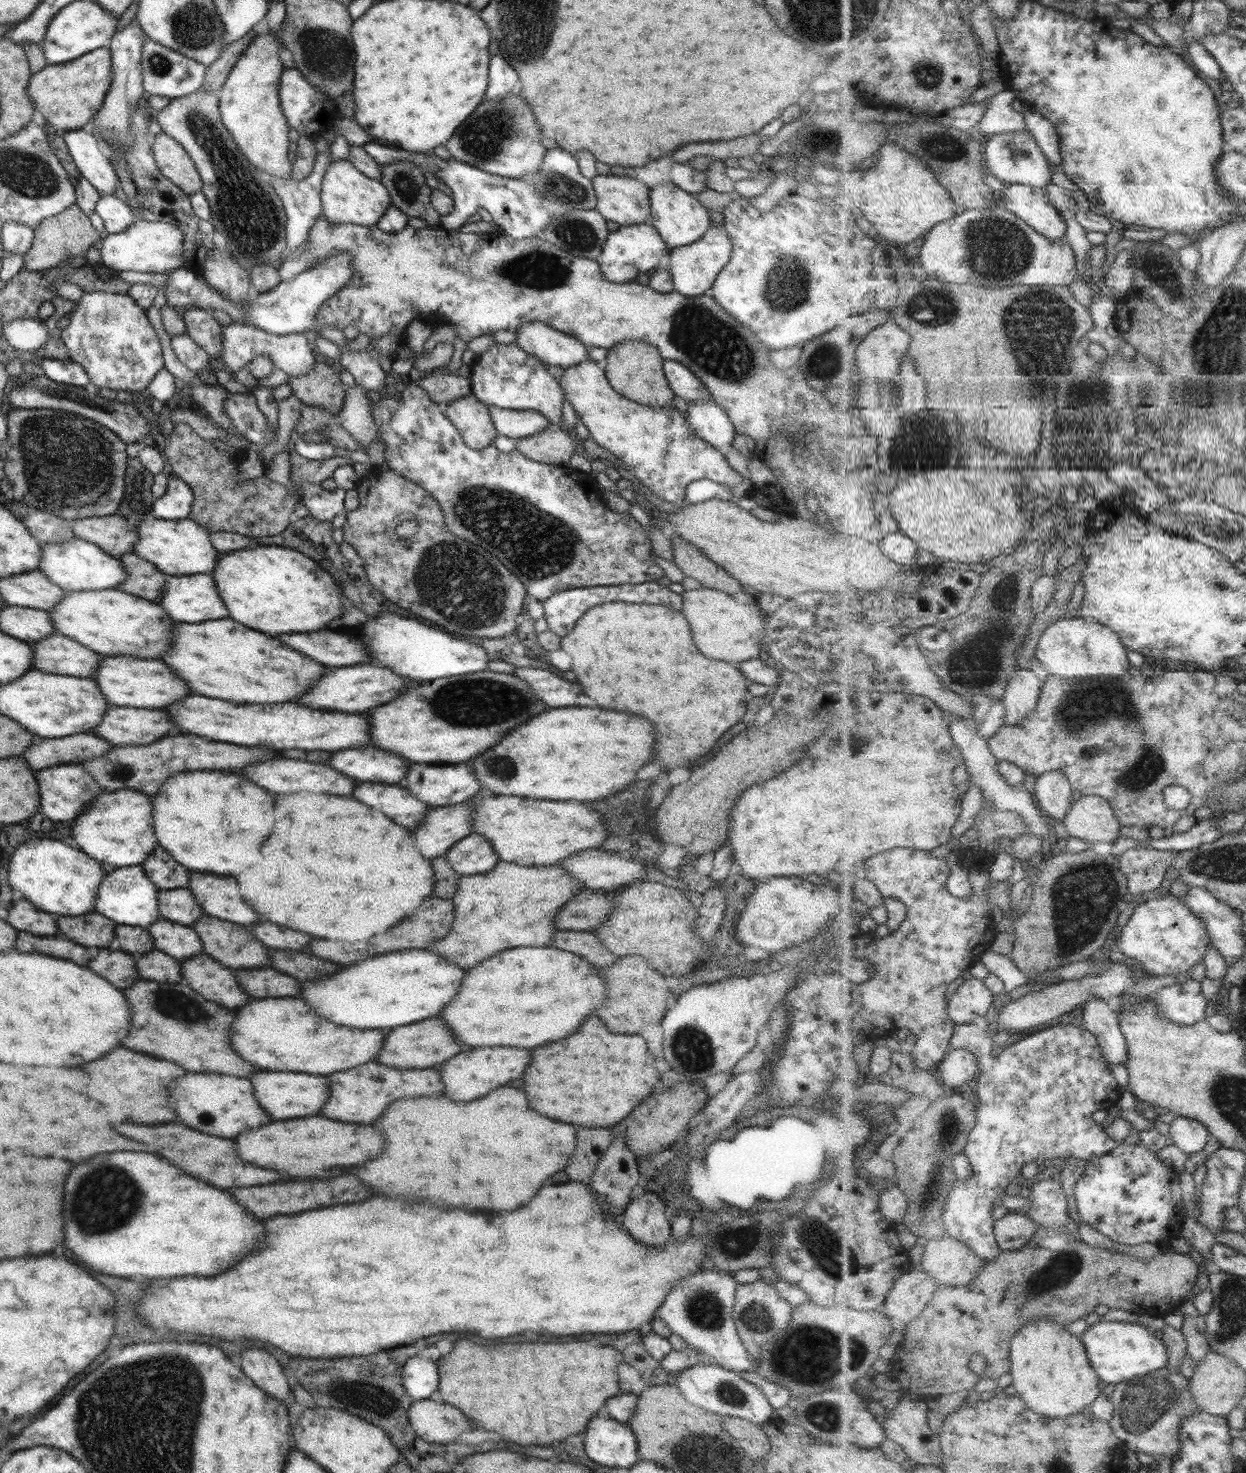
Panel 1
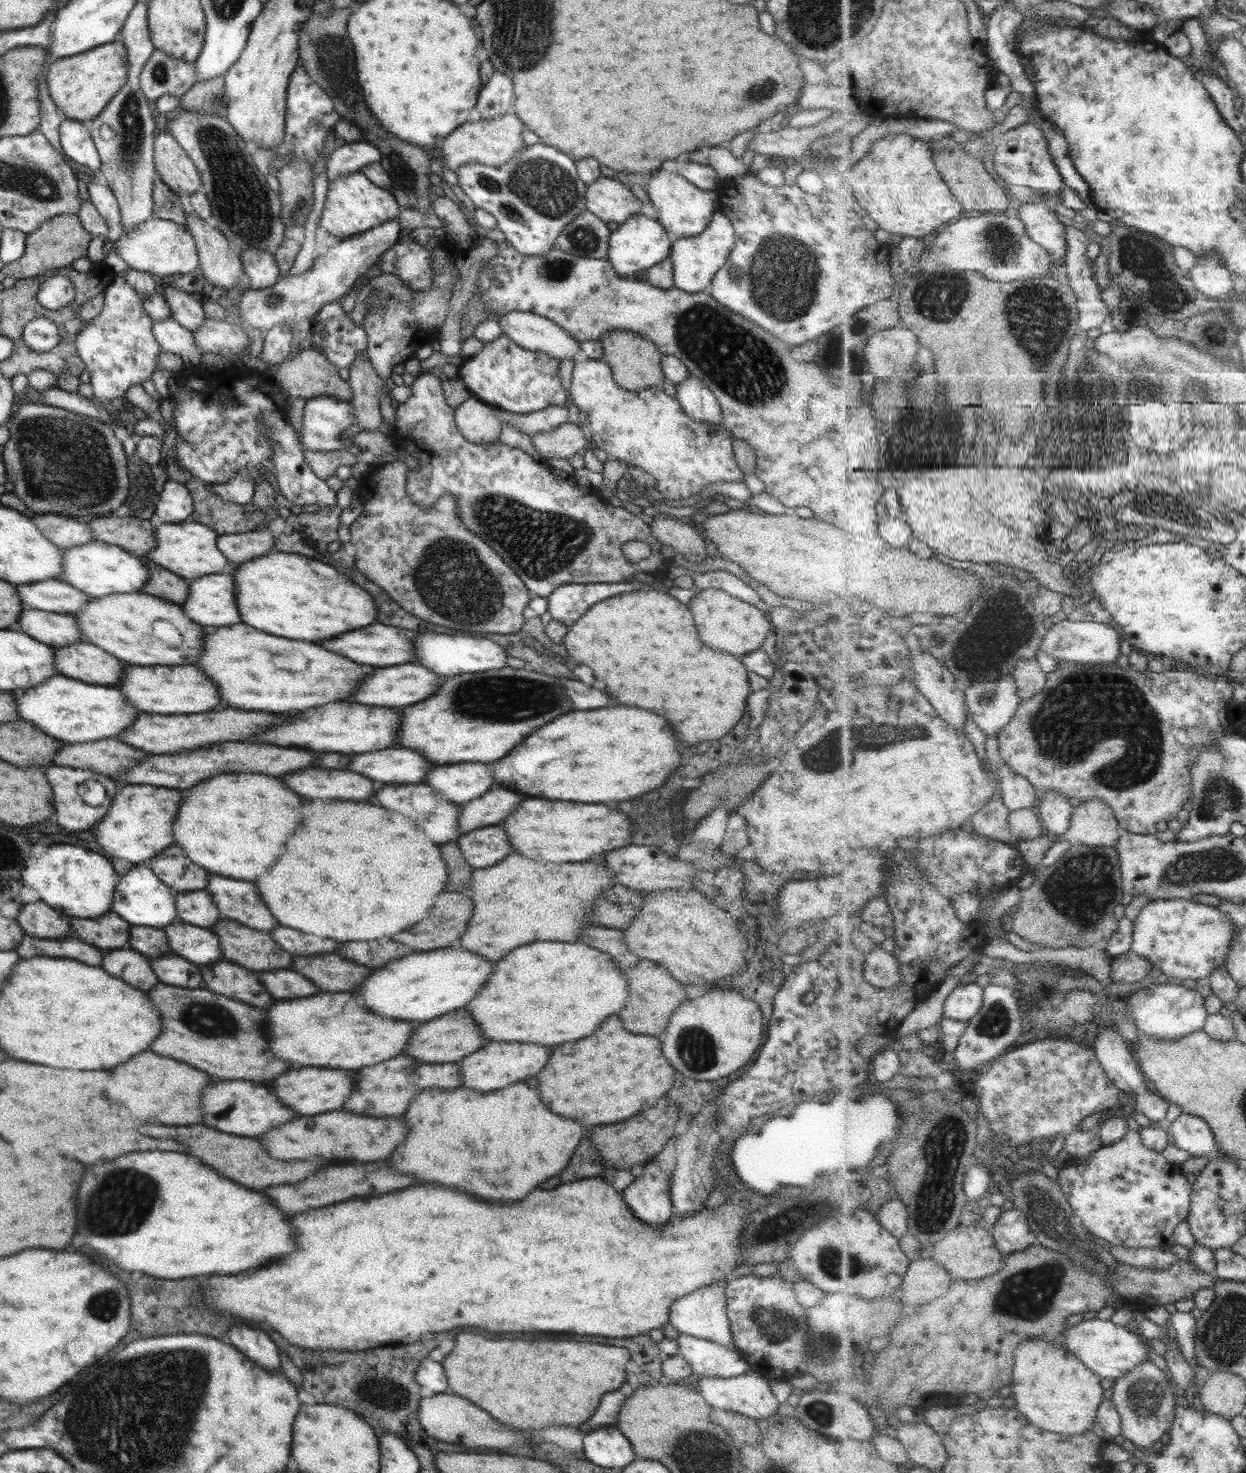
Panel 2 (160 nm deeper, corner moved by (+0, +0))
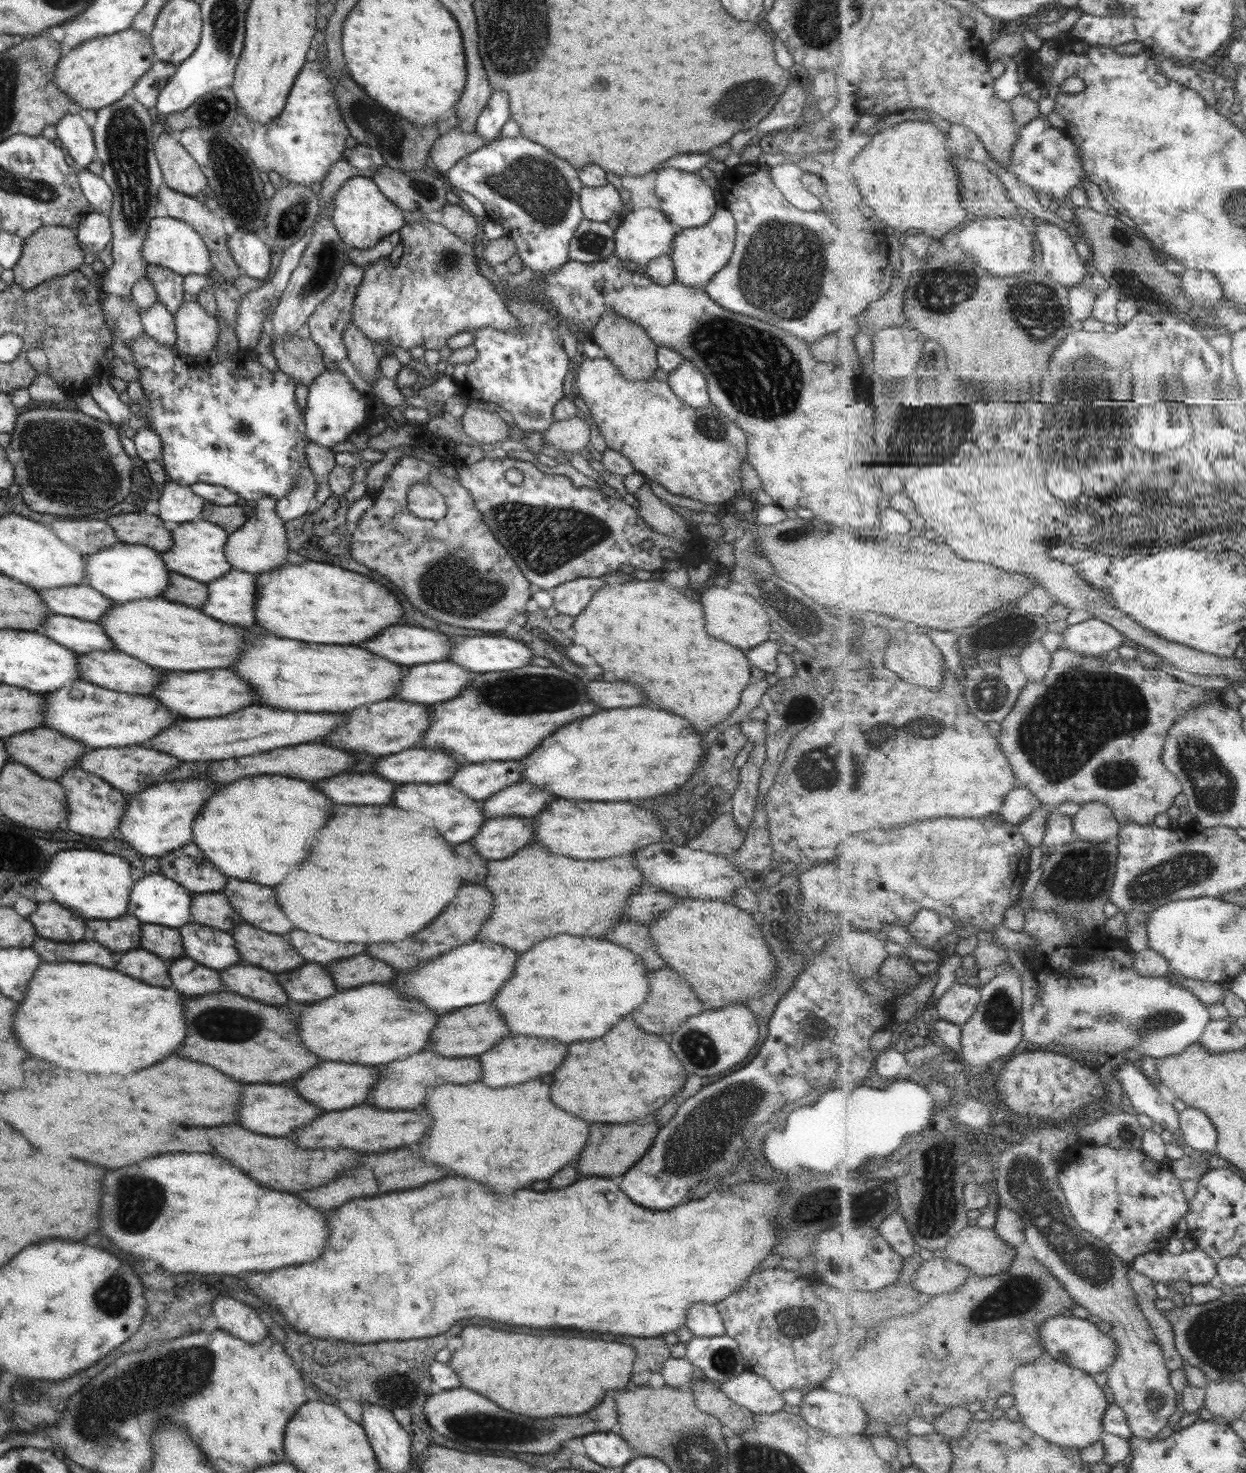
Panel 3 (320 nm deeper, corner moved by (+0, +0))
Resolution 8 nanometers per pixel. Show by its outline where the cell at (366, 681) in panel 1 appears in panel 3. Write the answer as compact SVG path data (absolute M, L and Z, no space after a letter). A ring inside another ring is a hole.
M451 661L431 662L423 666L411 666L405 670L405 678L399 688L399 700L433 705L451 700L478 676Z

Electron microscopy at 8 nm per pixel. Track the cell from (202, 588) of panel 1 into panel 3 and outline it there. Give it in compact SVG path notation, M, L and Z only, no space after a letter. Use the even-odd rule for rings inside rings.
M231 569L221 578L205 585L207 600L203 614L233 626L249 626L255 622L255 577L237 569Z

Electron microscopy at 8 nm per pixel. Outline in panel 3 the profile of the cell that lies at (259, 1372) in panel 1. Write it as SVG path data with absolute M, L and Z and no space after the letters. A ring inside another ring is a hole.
M217 1296L212 1302L211 1312L217 1329L227 1331L245 1342L259 1342L267 1334L267 1323L257 1318L255 1310L235 1302L229 1296Z

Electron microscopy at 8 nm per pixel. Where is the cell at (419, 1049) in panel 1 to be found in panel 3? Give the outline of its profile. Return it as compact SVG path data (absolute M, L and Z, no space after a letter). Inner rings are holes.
M489 1002L465 1006L451 1013L439 1015L425 1049L443 1055L445 1058L477 1057L505 1037L509 1037L509 1030L501 1014Z

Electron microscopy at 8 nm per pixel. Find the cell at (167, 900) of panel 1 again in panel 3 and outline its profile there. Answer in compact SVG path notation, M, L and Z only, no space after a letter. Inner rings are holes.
M223 892L193 894L190 906L191 922L229 932L245 921L229 904Z

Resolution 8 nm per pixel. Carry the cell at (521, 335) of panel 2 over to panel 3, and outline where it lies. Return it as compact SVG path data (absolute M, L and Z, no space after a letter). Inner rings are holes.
M427 219L404 224L398 232L402 254L397 264L392 266L386 256L363 266L361 282L357 285L351 301L352 324L374 343L379 356L388 354L386 349L383 349L383 344L398 346L408 351L414 346L437 351L445 346L450 336L460 332L489 327L516 333L517 321L509 315L509 310L506 309L504 302L501 302L491 281L477 271L471 241L461 240L441 223Z

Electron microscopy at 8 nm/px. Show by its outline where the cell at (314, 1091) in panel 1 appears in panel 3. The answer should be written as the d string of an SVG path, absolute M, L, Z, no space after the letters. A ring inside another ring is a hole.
M319 1062L299 1080L295 1080L295 1090L299 1096L307 1098L307 1102L315 1102L321 1110L341 1110L359 1106L365 1102L369 1090L375 1086L377 1076L380 1076L379 1066L357 1066L343 1062Z

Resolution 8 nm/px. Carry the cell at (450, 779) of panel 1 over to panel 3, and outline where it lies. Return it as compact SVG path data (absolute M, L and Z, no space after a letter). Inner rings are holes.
M485 761L463 764L447 784L471 798L483 802L496 792L519 782L523 778L523 761Z

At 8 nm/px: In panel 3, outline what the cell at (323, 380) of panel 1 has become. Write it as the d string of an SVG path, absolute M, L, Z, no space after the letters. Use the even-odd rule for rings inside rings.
M273 335L270 348L278 366L278 374L285 374L290 382L308 386L325 371L325 357L308 338L291 335Z

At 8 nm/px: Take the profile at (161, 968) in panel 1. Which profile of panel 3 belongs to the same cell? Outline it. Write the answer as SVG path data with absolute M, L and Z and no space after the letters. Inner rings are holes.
M187 956L170 961L168 967L171 988L187 996L203 996L224 990L220 974Z

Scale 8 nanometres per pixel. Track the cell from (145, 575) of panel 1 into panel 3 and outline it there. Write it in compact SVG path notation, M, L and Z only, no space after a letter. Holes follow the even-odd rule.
M170 572L167 578L167 589L163 591L162 598L169 602L179 603L185 606L203 608L207 600L205 585L191 580L191 578Z

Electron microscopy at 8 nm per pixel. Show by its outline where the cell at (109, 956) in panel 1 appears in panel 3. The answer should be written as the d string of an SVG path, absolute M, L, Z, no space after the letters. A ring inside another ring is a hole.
M139 948L118 954L115 970L151 986L171 988L169 964L170 962Z

